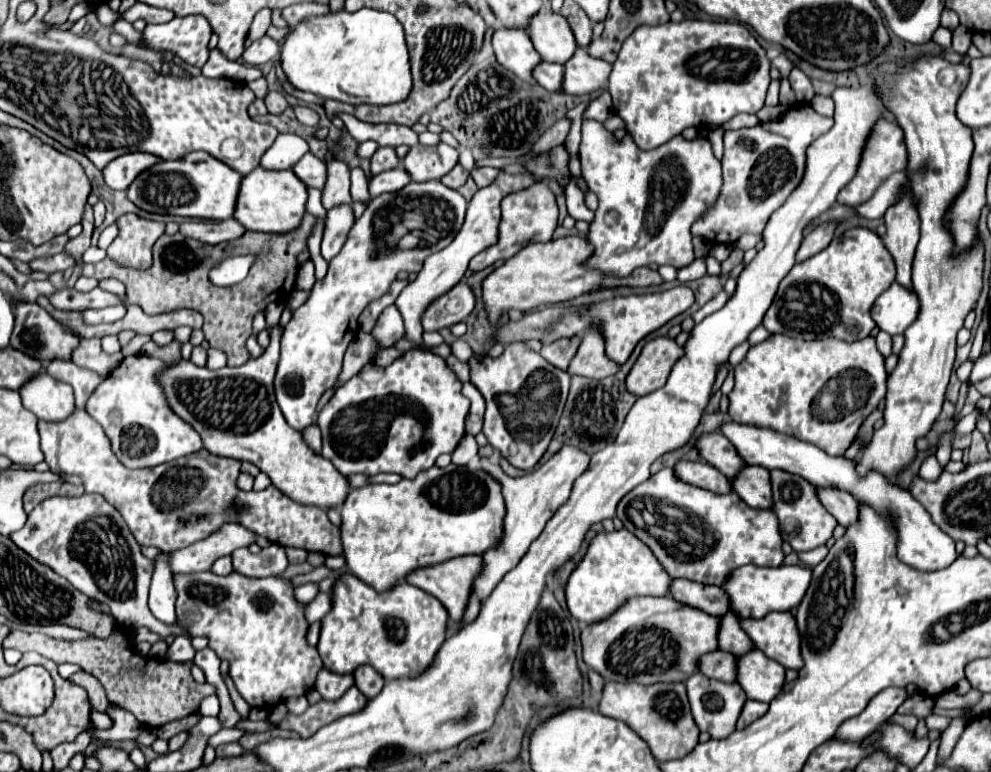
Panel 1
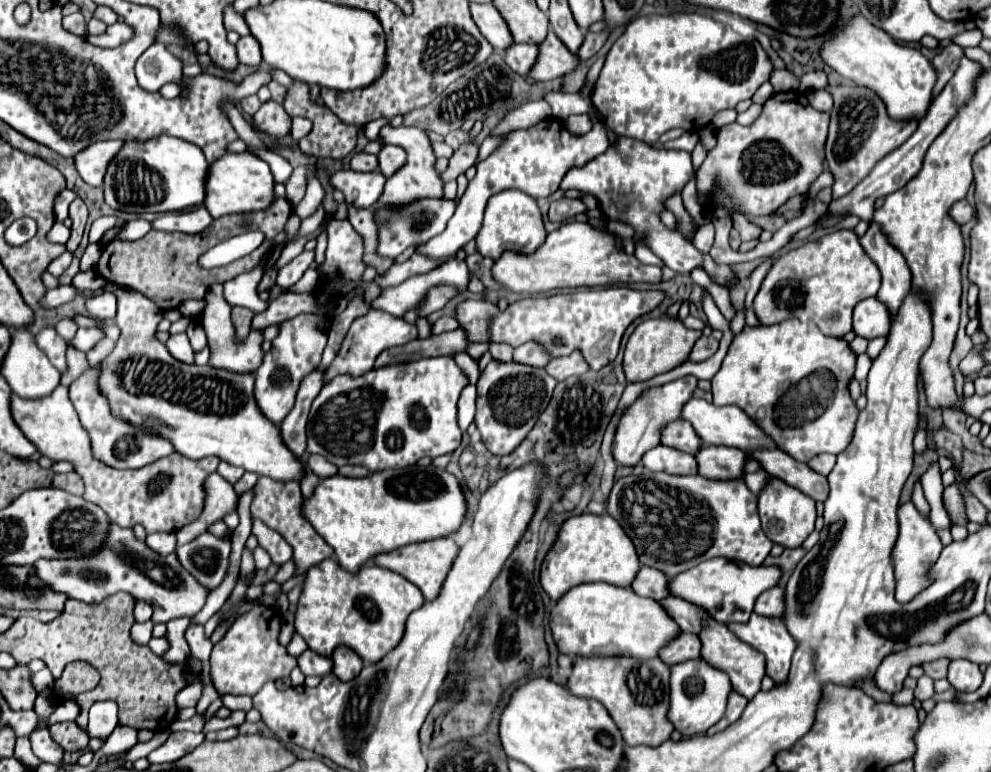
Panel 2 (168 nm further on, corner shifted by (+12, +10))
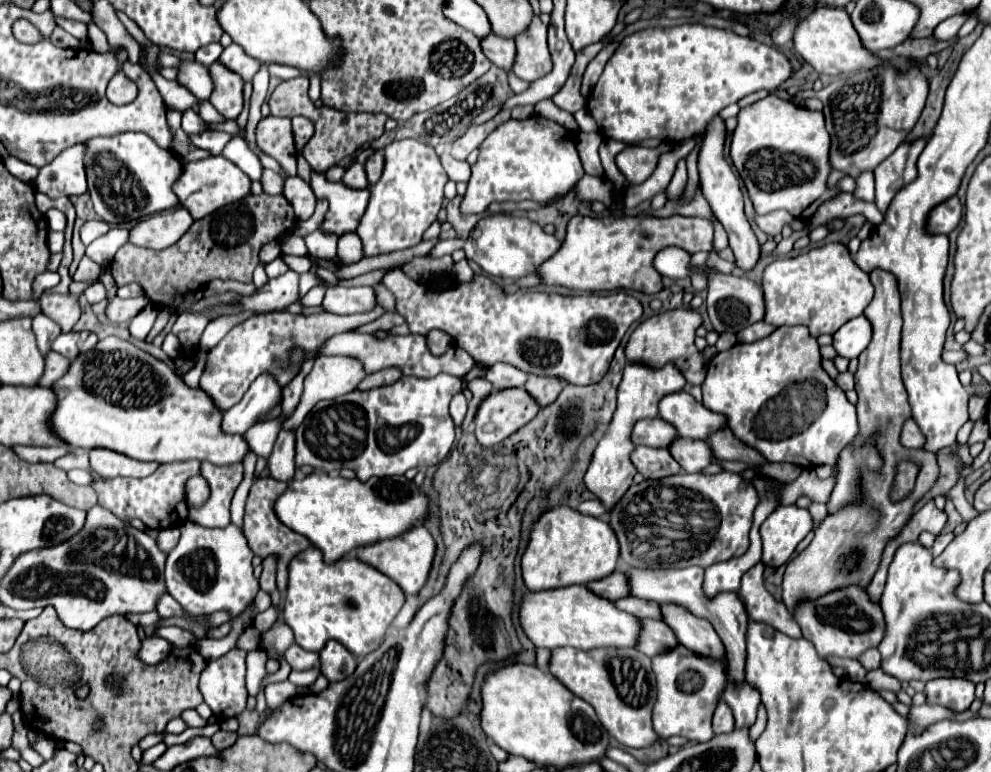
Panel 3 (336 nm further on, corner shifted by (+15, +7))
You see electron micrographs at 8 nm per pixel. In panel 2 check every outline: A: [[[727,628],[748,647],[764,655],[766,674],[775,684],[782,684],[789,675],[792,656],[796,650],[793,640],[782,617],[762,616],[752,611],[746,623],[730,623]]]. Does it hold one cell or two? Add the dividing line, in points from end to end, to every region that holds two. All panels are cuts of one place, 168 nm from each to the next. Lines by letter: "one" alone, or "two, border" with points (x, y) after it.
A: one

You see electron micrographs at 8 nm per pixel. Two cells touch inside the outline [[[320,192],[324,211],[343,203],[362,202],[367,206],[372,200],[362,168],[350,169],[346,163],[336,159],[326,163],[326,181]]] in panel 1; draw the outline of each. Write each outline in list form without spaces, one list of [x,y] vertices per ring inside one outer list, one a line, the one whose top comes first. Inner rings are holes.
[[[340,160],[326,163],[326,181],[321,192],[321,205],[324,211],[339,204],[352,204],[350,196],[350,168]]]
[[[360,167],[350,169],[350,196],[352,202],[362,202],[365,206],[371,203],[368,180]]]

